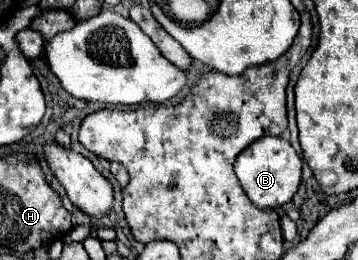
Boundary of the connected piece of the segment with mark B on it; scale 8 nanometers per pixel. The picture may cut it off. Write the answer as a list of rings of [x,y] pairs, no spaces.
[[[264,136],[252,142],[234,162],[234,172],[258,208],[278,208],[292,200],[302,180],[302,158],[296,154],[292,144],[280,136]]]

